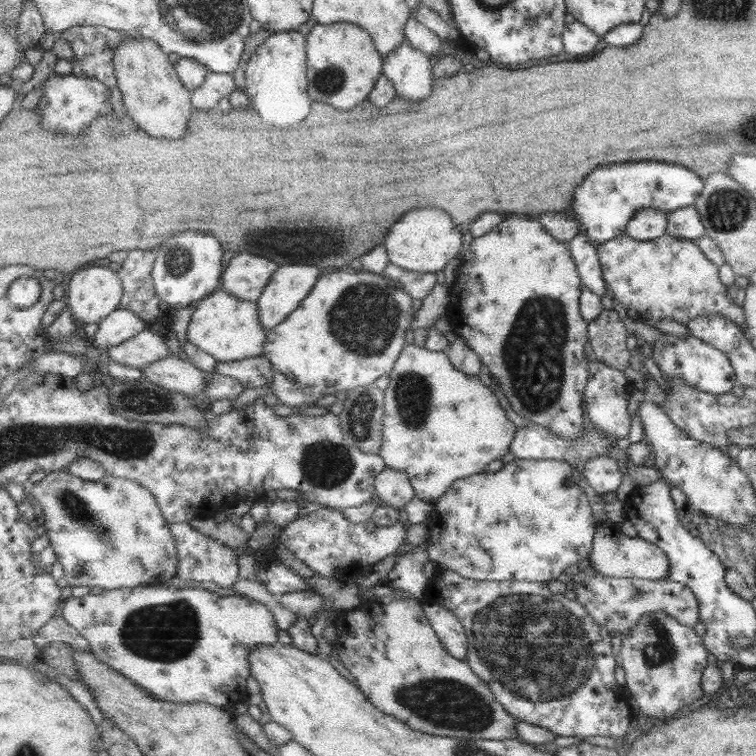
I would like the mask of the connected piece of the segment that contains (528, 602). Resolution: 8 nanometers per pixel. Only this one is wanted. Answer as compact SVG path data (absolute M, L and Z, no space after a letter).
M439 569L437 575L432 579L431 586L427 592L427 600L432 605L440 604L444 608L450 608L460 620L465 624L468 630L468 636L472 639L472 650L469 654L469 663L478 673L478 676L485 680L490 688L493 689L497 700L502 702L514 718L520 721L526 721L536 726L541 726L554 732L557 736L578 736L586 738L587 736L607 736L622 743L626 730L630 728L630 723L634 722L635 715L628 703L627 691L621 687L615 678L618 657L612 653L611 633L598 625L582 603L578 603L574 594L555 593L550 589L550 582L512 580L512 581L493 581L493 580L474 580L470 577L462 576L462 573L454 572L450 569Z

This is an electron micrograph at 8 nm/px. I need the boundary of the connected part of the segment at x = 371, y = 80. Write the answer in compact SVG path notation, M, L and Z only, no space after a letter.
M320 24L309 34L309 86L314 100L354 110L368 100L385 75L385 57L373 36L358 24Z

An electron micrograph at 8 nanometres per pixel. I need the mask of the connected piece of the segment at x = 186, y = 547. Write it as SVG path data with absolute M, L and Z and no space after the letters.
M171 523L172 532L177 537L181 558L178 577L184 581L214 582L224 588L234 588L240 580L240 558L231 547L192 529L188 523Z

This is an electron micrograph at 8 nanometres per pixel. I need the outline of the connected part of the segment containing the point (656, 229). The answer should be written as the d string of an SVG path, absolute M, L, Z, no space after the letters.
M648 207L635 212L625 228L626 236L634 240L654 240L667 232L668 212Z

